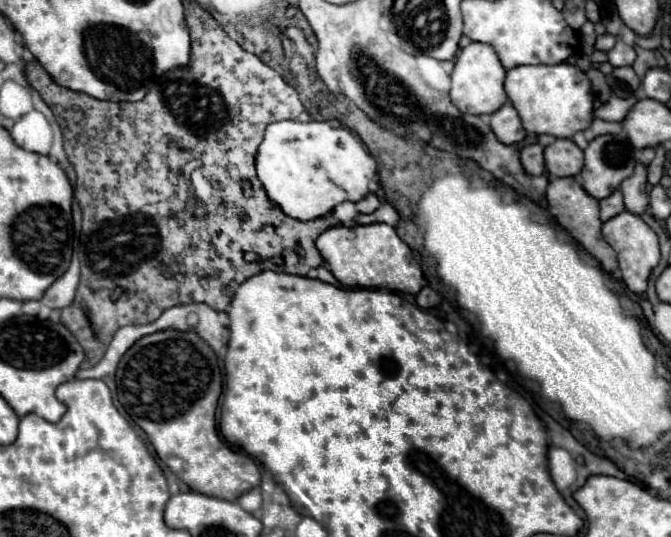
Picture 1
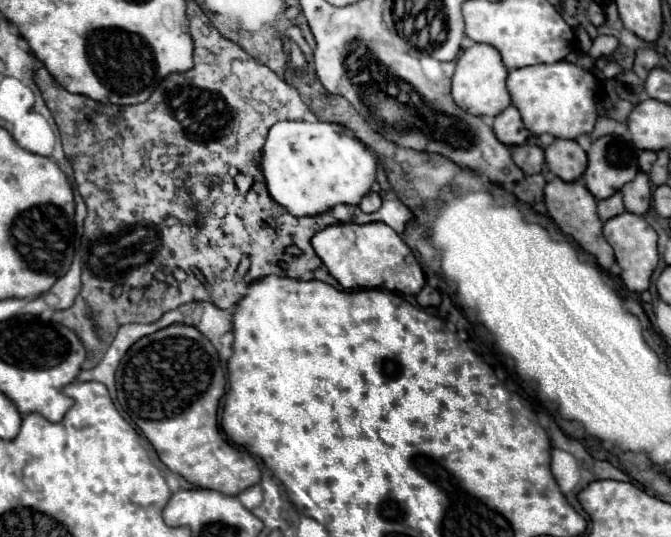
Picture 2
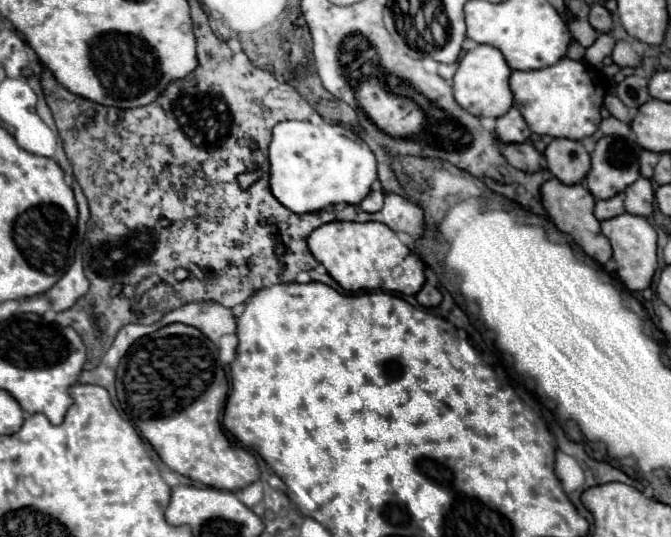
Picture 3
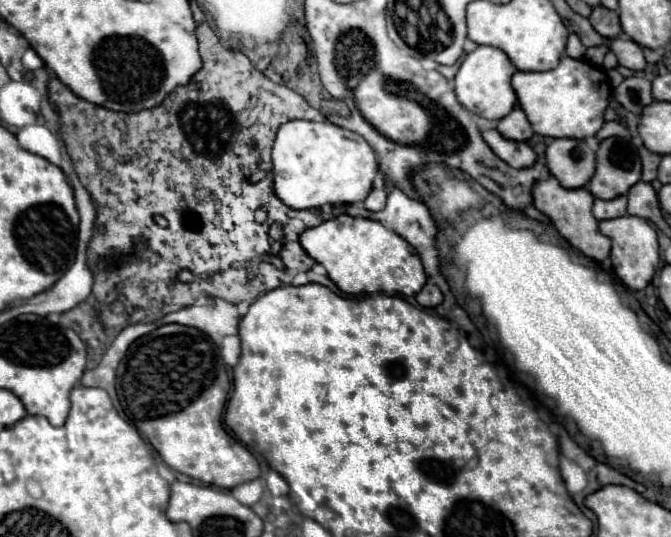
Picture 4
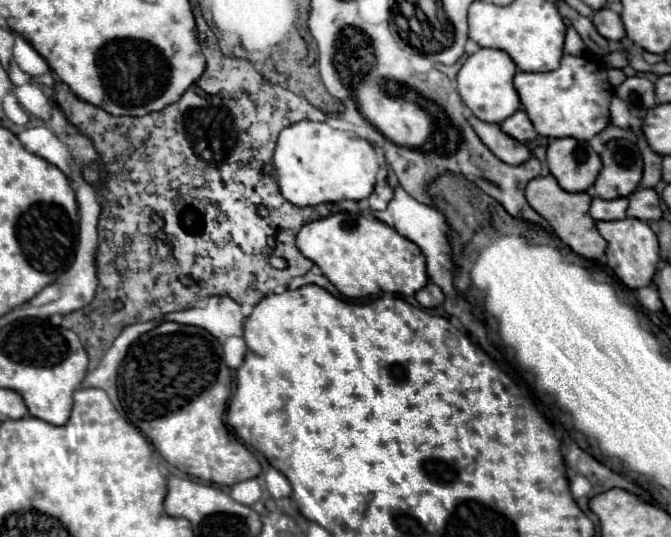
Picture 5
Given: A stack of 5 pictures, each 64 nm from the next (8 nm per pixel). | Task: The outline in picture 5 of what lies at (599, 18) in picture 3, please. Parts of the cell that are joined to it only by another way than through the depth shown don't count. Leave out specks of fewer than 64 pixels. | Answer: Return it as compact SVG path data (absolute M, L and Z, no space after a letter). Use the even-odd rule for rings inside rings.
M600 8L598 12L594 12L592 22L594 22L596 30L598 30L604 38L608 38L608 40L612 40L612 42L618 42L618 40L622 40L622 38L626 36L620 16L618 16L614 10L610 10L610 8Z

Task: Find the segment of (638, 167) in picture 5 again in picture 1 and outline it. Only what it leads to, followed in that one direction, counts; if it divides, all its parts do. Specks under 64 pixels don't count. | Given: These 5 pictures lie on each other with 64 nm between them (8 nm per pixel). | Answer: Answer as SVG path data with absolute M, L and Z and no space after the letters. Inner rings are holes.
M598 136L584 150L584 168L580 172L582 188L596 200L614 192L622 180L634 172L634 150L620 136Z

